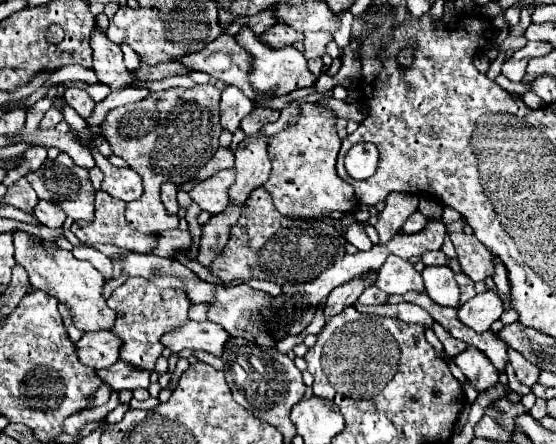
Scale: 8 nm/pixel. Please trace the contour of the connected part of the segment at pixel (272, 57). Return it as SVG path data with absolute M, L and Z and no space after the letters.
M243 26L239 30L239 34L235 34L237 44L241 44L241 48L245 48L251 54L251 70L249 70L249 82L253 86L253 90L257 92L255 104L261 106L263 102L267 102L269 98L279 98L283 94L289 94L297 88L305 88L315 84L315 76L307 70L307 60L305 56L295 50L293 46L289 48L269 48L269 44L263 44L263 40L259 38L257 32L253 32L249 26Z

